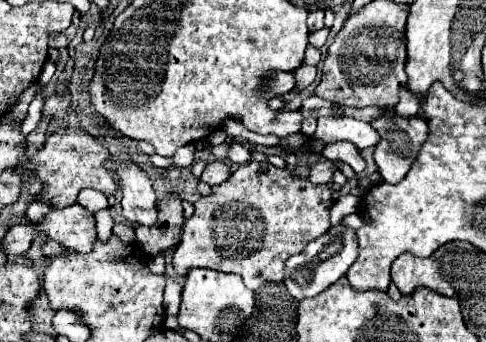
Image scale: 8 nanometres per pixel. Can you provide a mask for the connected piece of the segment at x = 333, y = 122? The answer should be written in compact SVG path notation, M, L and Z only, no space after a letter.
M320 117L318 127L310 139L322 143L350 141L358 149L374 147L380 141L380 137L376 137L376 129L372 129L370 123L356 121L350 117Z

